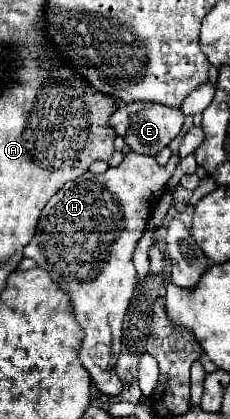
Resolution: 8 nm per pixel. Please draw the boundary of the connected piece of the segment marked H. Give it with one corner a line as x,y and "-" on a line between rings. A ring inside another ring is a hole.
138,153
124,155
124,161
118,167
110,167
102,175
94,175
86,171
74,181
68,181
42,209
36,235
24,247
24,257
34,259
40,269
48,271
52,279
62,279
62,289
68,295
74,317
78,325
84,329
84,339
80,345
80,361
88,369
94,385
114,397
122,393
122,381
114,371
118,353
120,353
123,339
123,321
130,306
134,285
136,285
136,269
132,263
132,251
136,241
140,239
142,231
146,229
146,221
150,219
156,201
164,193
166,181
172,177
180,157
172,155
166,165
158,165
154,157
144,157

